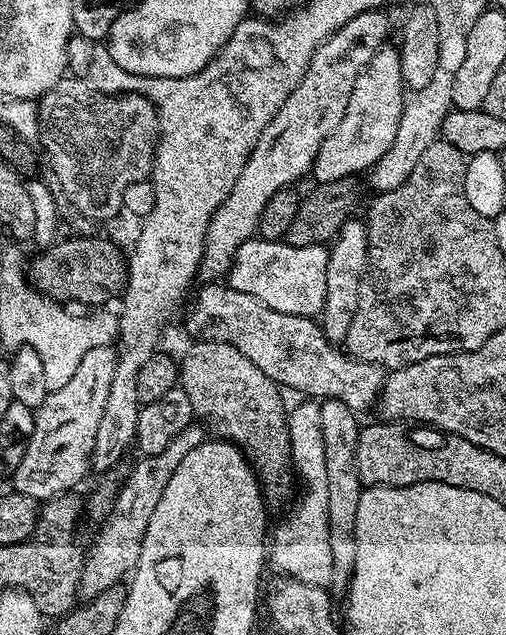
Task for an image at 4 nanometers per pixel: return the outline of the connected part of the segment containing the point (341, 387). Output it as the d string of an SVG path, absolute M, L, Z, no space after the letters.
M230 288L201 291L195 298L195 315L187 326L192 339L233 344L233 348L237 348L241 356L249 356L269 380L283 388L300 390L303 393L300 395L315 400L339 398L351 410L362 412L376 405L383 389L383 367L352 358L350 353L331 343L315 318L277 312L261 300Z

